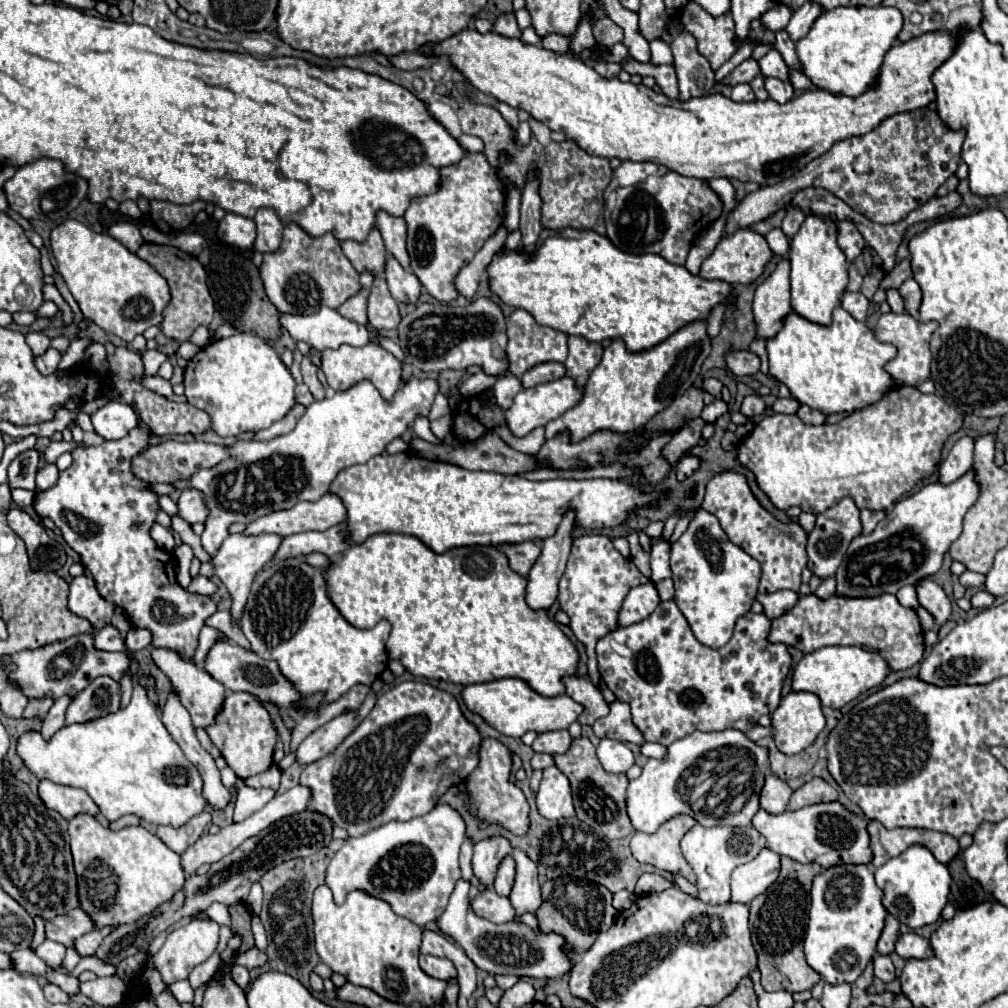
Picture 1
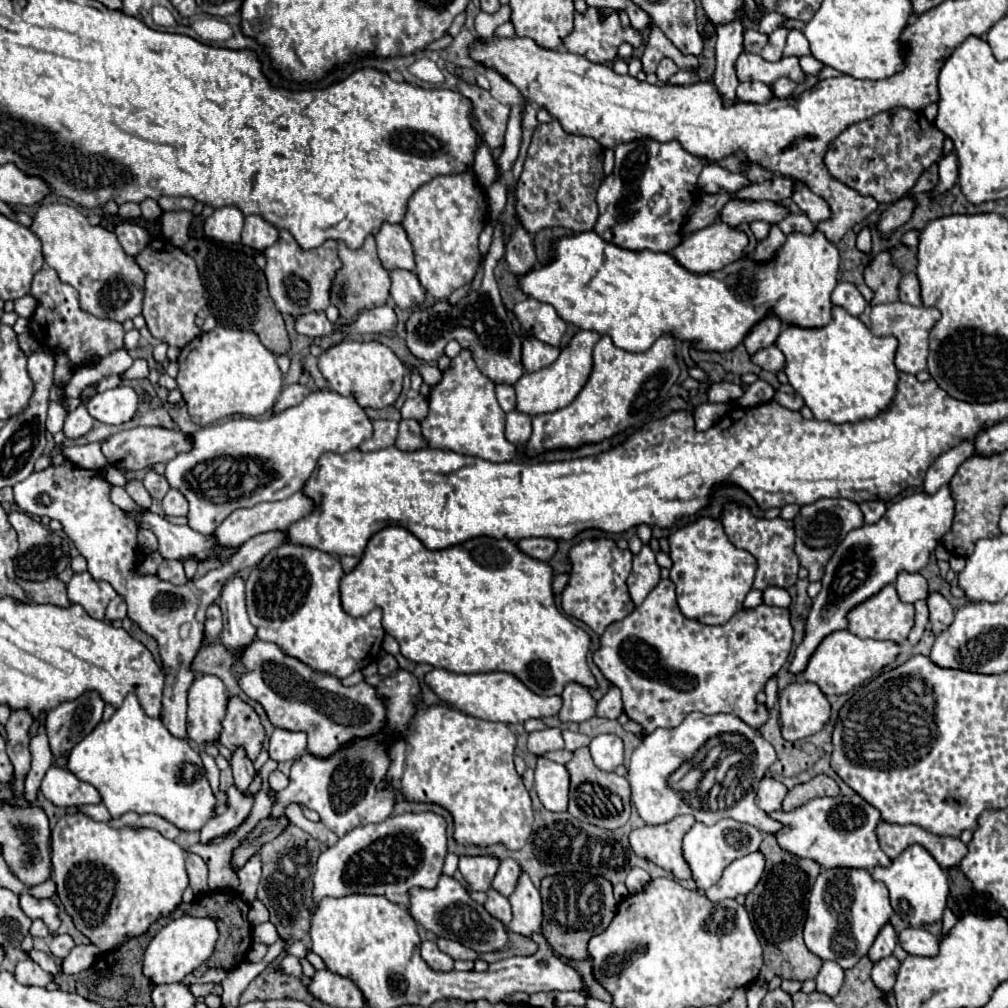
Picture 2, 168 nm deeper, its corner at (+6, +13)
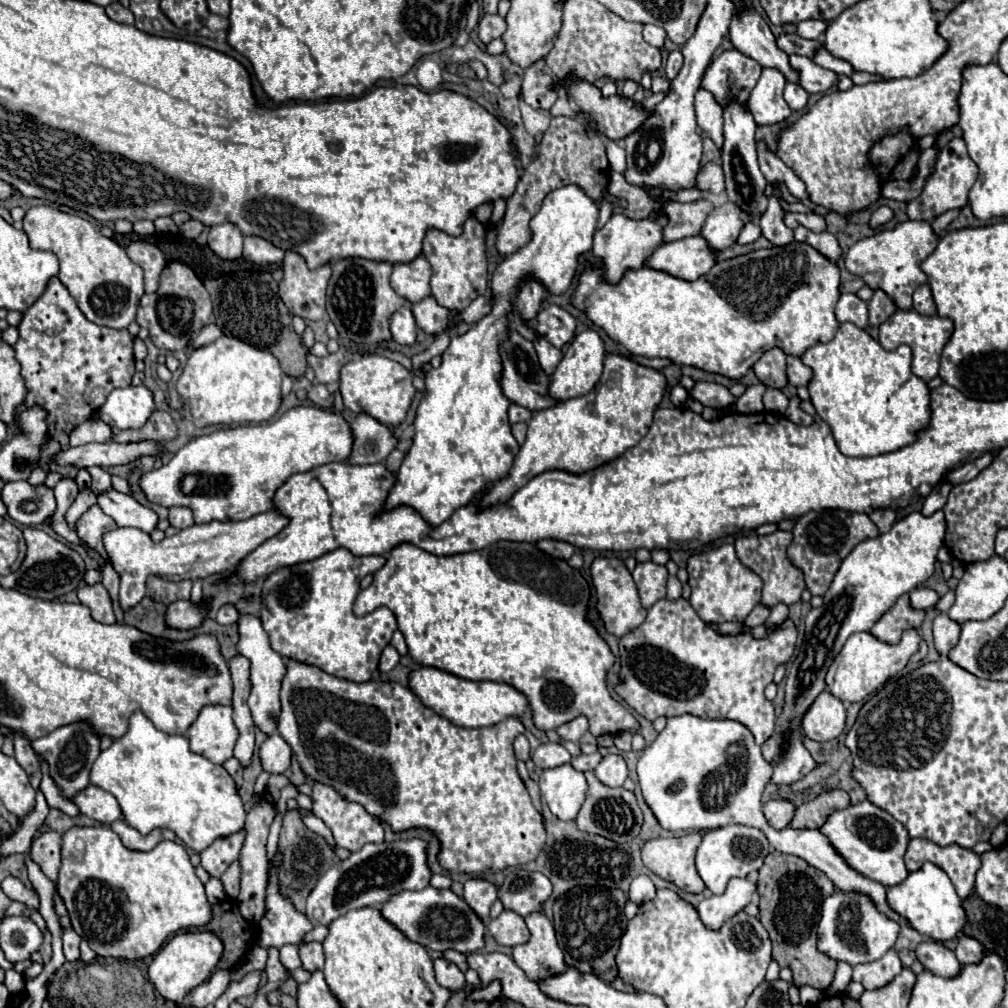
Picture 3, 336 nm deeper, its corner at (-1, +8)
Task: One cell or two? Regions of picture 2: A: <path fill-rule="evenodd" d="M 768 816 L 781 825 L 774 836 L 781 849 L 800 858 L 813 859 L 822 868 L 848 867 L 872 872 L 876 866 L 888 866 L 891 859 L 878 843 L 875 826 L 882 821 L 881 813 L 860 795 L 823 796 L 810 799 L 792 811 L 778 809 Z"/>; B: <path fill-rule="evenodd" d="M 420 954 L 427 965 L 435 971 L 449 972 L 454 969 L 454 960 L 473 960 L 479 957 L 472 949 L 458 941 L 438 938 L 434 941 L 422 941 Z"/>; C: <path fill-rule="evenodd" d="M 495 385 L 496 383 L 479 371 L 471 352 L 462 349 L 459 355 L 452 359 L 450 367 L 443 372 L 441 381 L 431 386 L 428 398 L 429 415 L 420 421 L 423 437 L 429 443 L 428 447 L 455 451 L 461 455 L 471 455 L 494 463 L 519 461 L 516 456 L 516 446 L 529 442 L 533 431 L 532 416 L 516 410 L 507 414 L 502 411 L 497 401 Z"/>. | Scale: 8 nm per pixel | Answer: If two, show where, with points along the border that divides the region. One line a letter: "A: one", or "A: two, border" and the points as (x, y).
A: one
B: two, border (436, 942), (435, 944), (441, 950), (454, 959)
C: two, border (506, 414), (503, 433), (510, 442), (516, 445)

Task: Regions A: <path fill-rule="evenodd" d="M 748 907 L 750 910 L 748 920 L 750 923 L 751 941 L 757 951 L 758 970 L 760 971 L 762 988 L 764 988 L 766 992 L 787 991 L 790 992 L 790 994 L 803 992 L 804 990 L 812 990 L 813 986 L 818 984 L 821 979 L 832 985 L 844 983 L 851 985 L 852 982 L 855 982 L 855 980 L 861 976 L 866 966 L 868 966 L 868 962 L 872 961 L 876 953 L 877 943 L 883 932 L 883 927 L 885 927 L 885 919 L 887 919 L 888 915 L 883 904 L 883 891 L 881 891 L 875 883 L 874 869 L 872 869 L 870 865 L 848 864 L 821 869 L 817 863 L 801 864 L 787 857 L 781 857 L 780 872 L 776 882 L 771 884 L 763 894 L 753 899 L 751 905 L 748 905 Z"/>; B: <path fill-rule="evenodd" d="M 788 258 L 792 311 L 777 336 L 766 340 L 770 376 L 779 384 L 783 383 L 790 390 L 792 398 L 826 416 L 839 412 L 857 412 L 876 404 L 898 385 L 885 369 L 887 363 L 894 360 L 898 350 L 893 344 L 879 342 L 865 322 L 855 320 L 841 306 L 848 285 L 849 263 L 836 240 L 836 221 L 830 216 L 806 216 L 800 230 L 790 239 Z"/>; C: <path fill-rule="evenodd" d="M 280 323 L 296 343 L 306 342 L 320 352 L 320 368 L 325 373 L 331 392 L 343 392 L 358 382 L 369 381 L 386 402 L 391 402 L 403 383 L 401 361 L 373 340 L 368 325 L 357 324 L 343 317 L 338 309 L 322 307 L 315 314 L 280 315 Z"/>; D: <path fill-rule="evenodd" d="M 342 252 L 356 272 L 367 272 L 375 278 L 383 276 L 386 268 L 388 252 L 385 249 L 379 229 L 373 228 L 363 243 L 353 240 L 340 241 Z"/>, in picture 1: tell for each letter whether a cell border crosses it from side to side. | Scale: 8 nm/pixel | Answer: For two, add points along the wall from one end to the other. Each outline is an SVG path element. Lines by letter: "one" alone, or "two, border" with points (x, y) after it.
A: two, border (821, 869), (812, 880), (809, 891), (803, 952), (805, 960), (822, 978)
B: two, border (840, 305), (832, 312), (831, 322), (828, 325), (815, 323), (792, 311)
C: two, border (373, 340), (361, 346), (352, 346), (345, 343), (335, 348), (327, 348), (320, 353)
D: one

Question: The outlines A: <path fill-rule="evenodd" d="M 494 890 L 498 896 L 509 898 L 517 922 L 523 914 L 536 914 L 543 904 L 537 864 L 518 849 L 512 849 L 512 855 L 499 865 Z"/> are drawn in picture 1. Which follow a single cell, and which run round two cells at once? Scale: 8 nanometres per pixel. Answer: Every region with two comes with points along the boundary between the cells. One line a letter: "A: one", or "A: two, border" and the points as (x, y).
A: two, border (512, 855), (515, 863), (515, 875), (508, 897)

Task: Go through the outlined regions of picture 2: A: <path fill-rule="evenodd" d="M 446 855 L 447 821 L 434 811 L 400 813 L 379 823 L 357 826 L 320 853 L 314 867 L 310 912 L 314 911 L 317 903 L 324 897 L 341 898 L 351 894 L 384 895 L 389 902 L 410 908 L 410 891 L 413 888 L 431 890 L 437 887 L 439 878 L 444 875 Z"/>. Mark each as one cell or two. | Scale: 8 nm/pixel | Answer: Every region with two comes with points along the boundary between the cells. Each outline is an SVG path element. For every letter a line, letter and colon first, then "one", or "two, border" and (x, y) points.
A: one

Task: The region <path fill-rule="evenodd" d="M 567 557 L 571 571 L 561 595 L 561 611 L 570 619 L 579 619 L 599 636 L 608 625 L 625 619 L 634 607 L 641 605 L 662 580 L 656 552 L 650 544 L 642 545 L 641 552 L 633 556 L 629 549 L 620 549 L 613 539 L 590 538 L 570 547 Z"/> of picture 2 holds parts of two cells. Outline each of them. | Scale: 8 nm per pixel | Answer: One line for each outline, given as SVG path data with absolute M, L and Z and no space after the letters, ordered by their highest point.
M585 539L570 547L567 557L571 562L569 583L561 595L561 611L570 619L579 619L601 636L608 625L625 619L636 605L629 598L626 580L632 570L633 554L622 550L613 539Z
M650 544L642 545L641 552L632 557L632 570L626 580L629 598L637 606L643 603L649 592L658 585L660 565L656 563L656 552Z

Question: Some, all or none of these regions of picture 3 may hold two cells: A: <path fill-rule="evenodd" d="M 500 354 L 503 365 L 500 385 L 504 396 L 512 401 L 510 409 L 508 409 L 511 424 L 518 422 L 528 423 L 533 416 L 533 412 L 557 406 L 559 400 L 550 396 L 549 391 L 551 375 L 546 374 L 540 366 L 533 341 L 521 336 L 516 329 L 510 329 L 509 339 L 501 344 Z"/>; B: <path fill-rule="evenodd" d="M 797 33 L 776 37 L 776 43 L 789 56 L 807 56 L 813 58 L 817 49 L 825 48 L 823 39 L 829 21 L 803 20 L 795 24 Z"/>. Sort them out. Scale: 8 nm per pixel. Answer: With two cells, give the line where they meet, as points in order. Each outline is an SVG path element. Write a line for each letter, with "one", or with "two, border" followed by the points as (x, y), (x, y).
A: two, border (512, 403), (523, 405), (532, 413)
B: two, border (796, 33), (803, 37), (820, 39), (822, 41)

